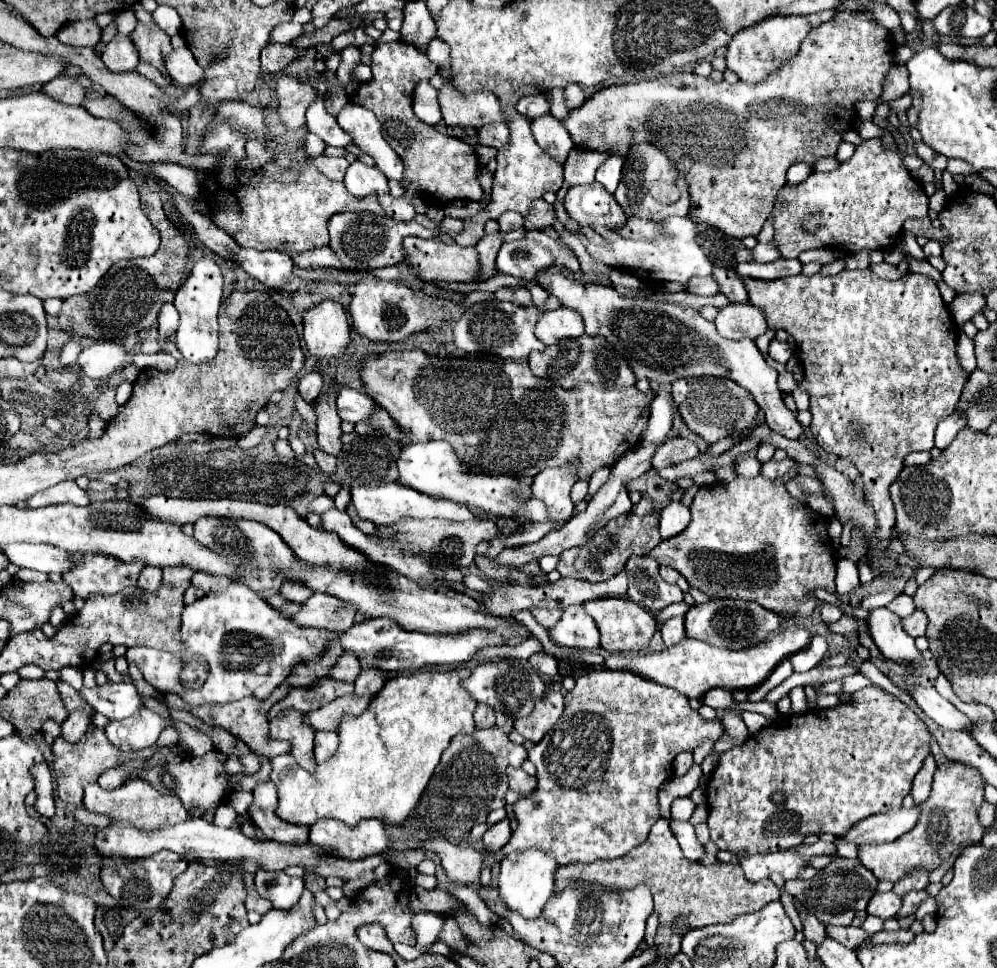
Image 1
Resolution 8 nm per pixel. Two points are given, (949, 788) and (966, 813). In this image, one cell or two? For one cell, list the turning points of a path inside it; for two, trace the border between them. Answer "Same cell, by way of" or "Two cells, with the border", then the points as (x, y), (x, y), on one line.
Same cell, by way of (957, 803)

